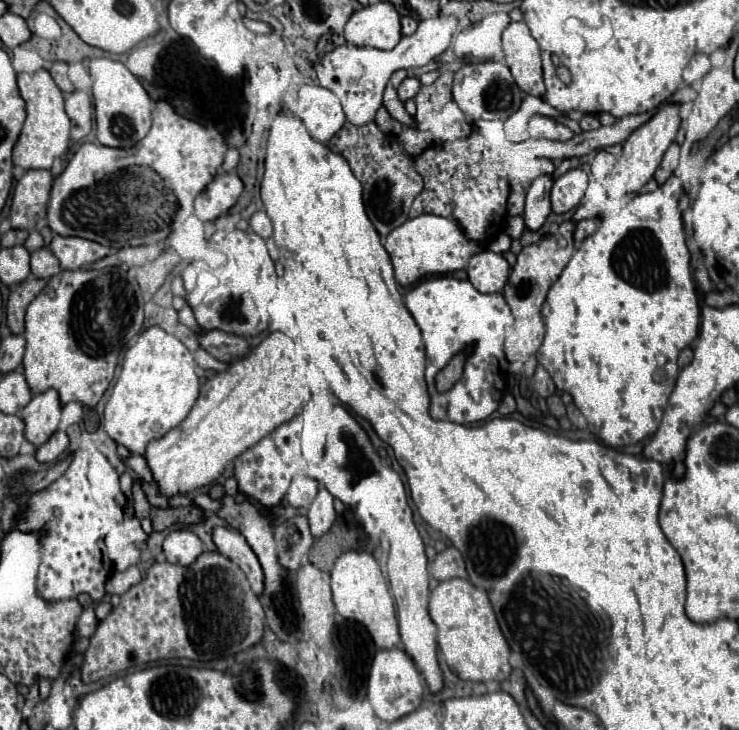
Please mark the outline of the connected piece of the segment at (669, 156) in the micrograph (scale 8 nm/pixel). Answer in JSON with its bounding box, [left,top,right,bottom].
[654,143,680,185]

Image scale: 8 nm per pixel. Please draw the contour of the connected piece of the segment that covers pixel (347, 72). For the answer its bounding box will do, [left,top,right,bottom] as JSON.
[316,17,456,125]

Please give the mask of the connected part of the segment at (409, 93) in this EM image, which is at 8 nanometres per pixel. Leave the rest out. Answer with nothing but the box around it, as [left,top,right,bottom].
[398,77,420,103]

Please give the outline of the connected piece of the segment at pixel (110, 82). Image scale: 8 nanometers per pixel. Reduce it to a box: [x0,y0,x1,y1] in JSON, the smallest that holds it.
[90,59,154,149]

